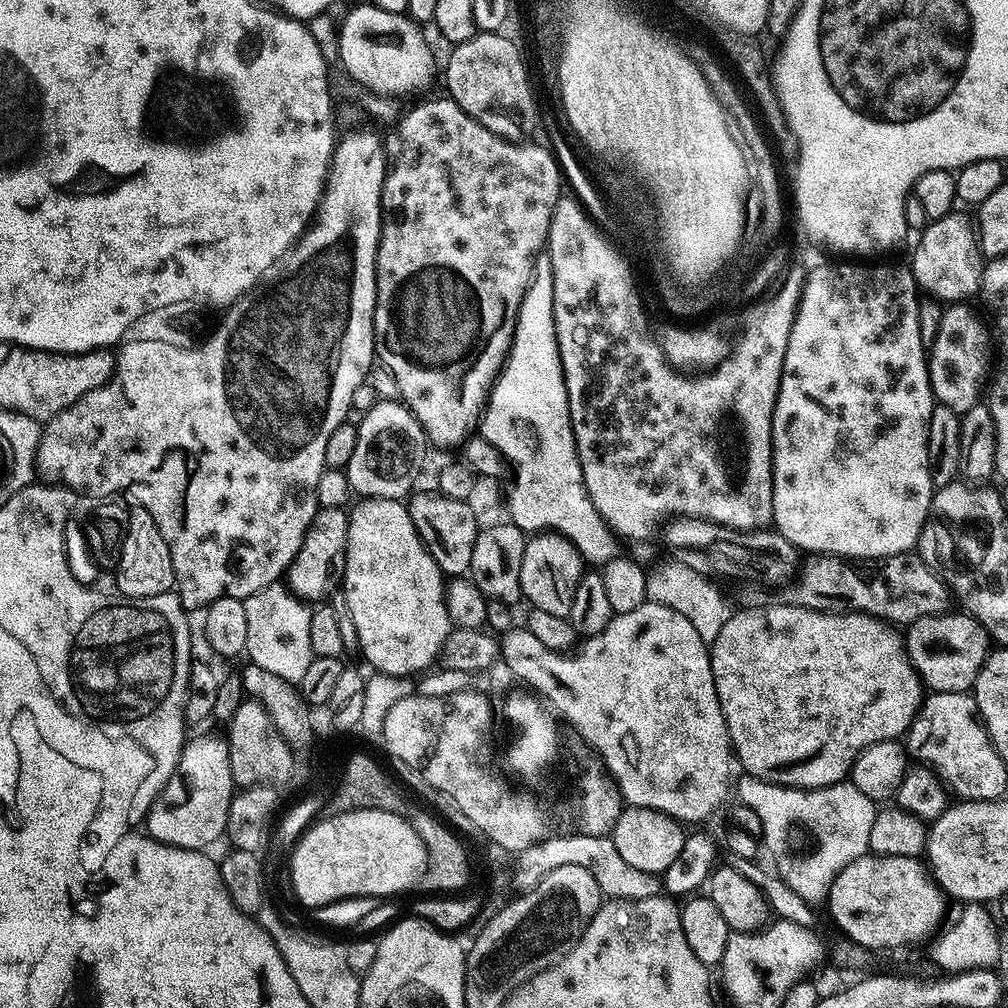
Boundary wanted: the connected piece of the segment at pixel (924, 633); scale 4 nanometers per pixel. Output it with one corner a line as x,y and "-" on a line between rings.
945,611
943,614
920,616
907,625
906,651
923,683
930,686
932,692
968,692
976,683
976,676
984,668
984,662
990,655
990,637
988,632
973,616
963,611

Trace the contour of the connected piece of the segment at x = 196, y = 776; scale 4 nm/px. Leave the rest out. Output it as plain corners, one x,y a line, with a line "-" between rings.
223,735
196,736
193,740
191,737
179,754
178,776
184,779
188,797
185,800
153,800
152,807
146,813
146,832
156,840
163,840
165,844
204,850
209,847
207,844
214,843
219,836
223,837
228,827
228,811
234,795
228,742

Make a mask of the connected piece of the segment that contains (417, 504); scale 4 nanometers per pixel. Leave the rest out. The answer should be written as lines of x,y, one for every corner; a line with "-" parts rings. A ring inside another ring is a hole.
439,491
411,493
407,501
408,513
414,522
414,530
420,541
428,547
428,553
434,558
441,573
456,576
467,573
471,566
471,555
478,533
478,525
467,500
441,494
-
450,572
450,573
448,573

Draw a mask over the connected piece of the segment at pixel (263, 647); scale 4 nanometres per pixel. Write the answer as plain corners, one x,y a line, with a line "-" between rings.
277,582
268,587
252,592
244,599
246,610
246,646
244,652
247,659
263,670
286,679
292,685
299,685
312,661
310,646
309,605
293,596
283,583

